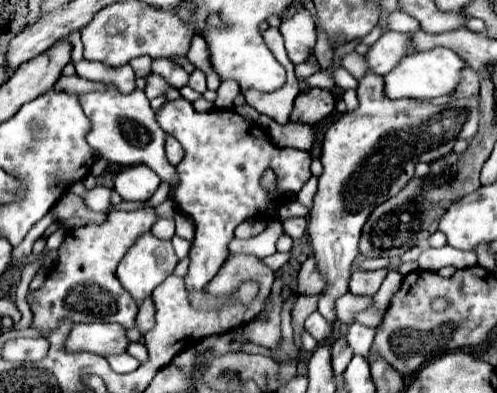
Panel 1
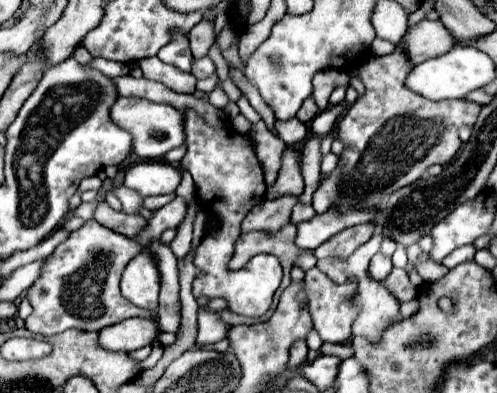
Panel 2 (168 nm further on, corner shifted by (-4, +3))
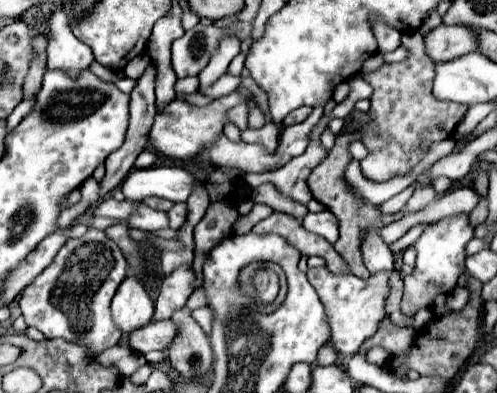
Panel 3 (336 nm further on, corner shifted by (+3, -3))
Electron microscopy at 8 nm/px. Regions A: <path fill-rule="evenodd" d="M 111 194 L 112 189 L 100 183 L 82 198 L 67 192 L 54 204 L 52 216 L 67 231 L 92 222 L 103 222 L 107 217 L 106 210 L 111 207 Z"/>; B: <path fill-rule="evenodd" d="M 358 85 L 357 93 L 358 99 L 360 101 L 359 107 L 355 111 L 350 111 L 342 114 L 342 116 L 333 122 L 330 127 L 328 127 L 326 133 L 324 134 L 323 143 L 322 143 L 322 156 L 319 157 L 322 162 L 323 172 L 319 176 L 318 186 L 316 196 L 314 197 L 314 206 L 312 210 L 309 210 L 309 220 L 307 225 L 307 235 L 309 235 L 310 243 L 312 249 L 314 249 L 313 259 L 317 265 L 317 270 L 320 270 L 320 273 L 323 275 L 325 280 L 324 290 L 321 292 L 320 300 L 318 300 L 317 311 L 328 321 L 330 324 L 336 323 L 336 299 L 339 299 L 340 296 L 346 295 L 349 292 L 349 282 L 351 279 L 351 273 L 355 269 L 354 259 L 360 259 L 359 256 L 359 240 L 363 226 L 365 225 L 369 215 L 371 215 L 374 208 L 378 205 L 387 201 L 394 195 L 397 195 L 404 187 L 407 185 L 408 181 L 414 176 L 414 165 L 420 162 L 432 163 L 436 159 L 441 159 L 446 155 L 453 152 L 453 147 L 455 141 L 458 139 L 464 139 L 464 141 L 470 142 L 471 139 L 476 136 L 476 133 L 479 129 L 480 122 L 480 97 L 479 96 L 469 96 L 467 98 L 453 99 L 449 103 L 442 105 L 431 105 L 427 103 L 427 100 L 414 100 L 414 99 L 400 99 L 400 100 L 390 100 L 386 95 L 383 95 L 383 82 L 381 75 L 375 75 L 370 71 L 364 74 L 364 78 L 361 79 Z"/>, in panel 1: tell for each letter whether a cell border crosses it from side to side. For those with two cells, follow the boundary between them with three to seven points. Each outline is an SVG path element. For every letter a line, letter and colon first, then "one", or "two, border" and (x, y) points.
A: two, border (81, 198), (80, 200), (89, 209), (105, 212)
B: one

